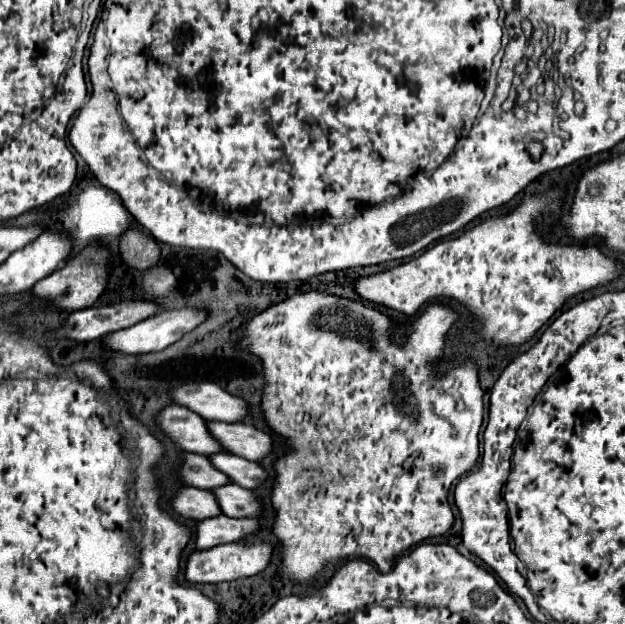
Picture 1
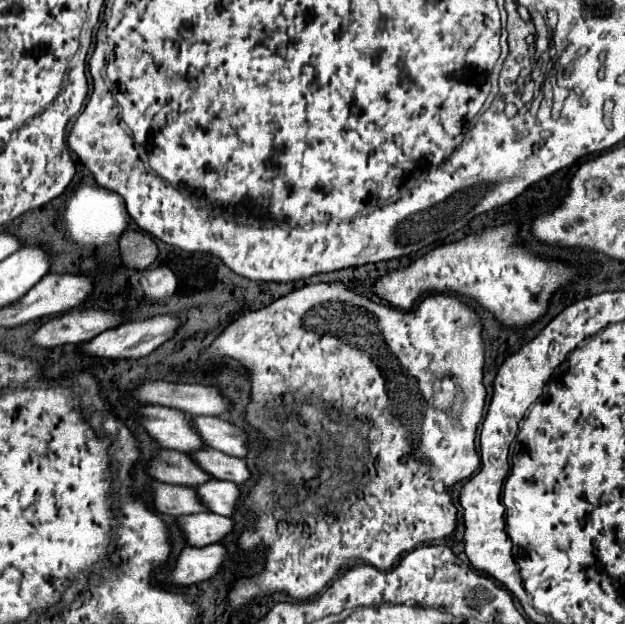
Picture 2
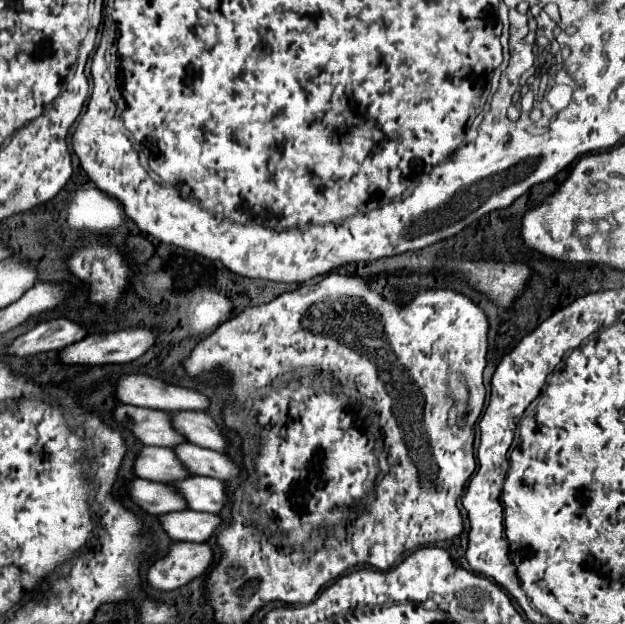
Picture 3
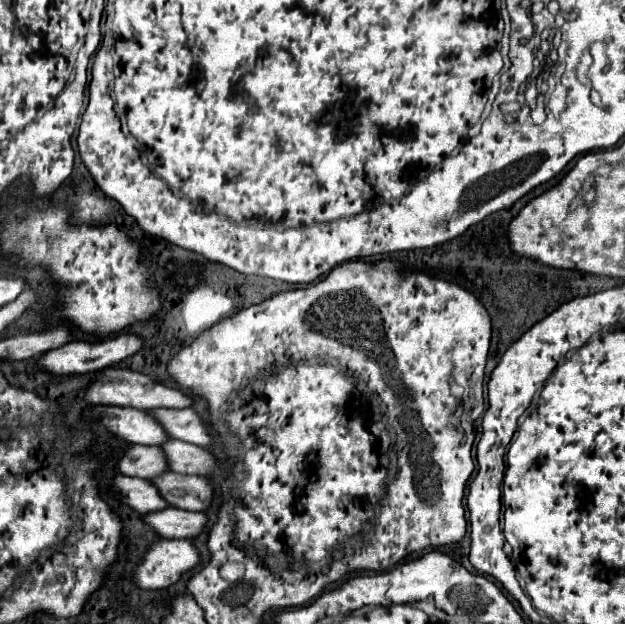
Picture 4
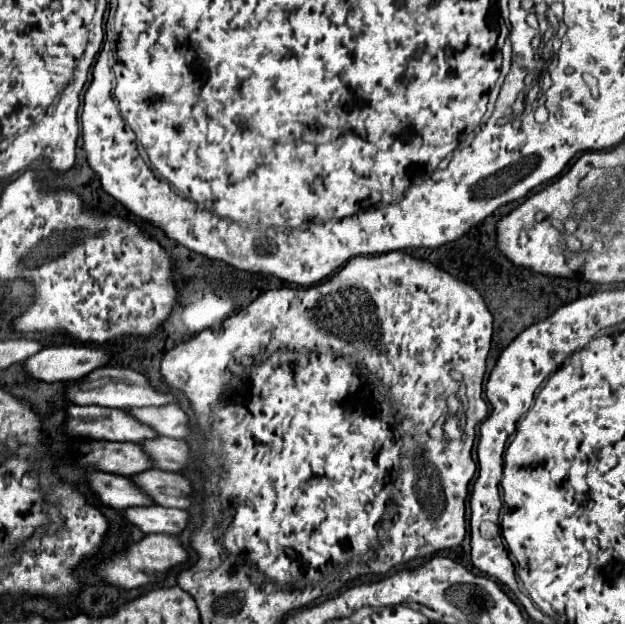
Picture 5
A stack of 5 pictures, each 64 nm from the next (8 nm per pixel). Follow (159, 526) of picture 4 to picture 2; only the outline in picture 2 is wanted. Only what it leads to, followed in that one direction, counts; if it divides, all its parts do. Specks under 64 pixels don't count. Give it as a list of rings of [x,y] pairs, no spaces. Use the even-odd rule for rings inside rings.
[[[208,512],[208,514],[196,514],[196,516],[182,516],[178,518],[178,526],[184,530],[190,546],[204,548],[232,534],[236,522],[232,518]]]

